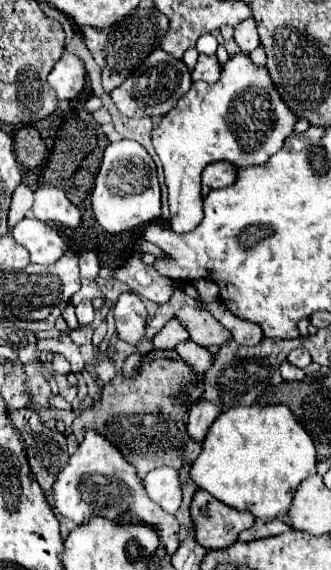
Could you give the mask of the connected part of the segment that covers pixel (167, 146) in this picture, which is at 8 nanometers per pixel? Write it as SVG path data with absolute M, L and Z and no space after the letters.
M260 44L249 55L237 53L233 55L223 71L217 83L193 83L189 93L177 101L177 105L161 119L161 123L153 129L151 141L155 147L155 153L161 159L163 171L165 171L165 185L169 191L169 227L173 233L189 233L203 221L203 199L201 199L201 171L205 165L213 161L233 161L237 167L247 165L261 165L271 155L275 155L281 147L285 137L293 133L293 125L297 117L287 109L287 105L281 101L279 93L275 91L271 77L267 69L257 69L256 65L266 64L265 51Z

